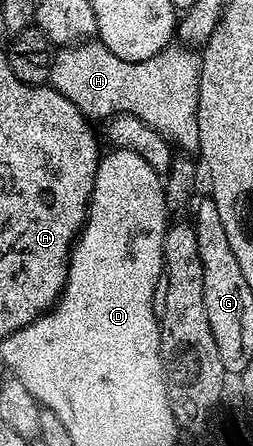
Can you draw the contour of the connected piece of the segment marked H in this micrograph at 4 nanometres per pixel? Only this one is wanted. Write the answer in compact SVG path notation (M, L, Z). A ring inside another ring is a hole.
M98 39L64 47L53 56L50 85L63 100L74 103L85 117L107 119L120 113L142 119L154 131L168 138L177 150L199 154L198 83L199 52L188 47L169 47L150 59L127 61L118 59ZM60 92L60 93L59 93Z

